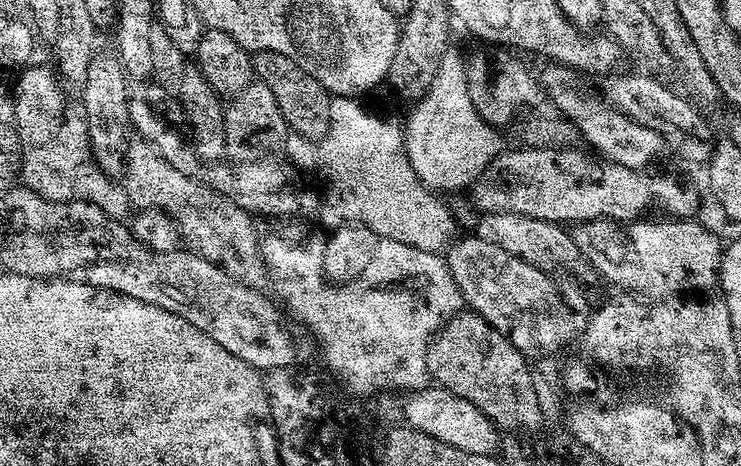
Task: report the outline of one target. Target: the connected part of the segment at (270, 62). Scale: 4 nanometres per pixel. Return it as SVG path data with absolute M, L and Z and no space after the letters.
M262 50L251 53L251 58L255 79L270 88L289 129L297 136L305 136L307 140L321 140L330 126L330 106L333 101L330 93L313 76L306 74L304 67L294 62L294 58L286 58L286 54Z

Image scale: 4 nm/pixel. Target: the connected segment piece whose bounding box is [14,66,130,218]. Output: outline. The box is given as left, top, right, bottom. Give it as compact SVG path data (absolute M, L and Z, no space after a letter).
M48 66L25 68L19 73L20 81L14 84L14 107L16 109L16 128L20 135L22 149L22 180L27 188L44 196L48 200L85 200L98 205L106 214L117 218L127 217L130 205L127 190L123 183L113 182L92 156L92 142L88 134L88 121L79 111L75 112L64 101L60 93L57 73L51 72Z

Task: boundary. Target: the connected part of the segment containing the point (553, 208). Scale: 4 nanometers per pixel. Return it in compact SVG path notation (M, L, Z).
M516 146L516 149L513 152L508 152L508 150L501 150L499 154L490 162L490 166L486 166L486 170L482 170L482 174L475 180L473 184L470 186L470 193L472 192L472 204L479 210L481 213L485 212L509 212L510 214L526 214L530 218L538 218L539 220L551 220L553 222L565 222L564 220L572 220L571 222L583 222L586 220L599 220L601 218L605 220L619 220L621 222L631 222L637 218L643 217L645 214L652 214L648 212L660 212L656 214L663 214L668 218L692 218L697 215L696 213L696 192L692 188L687 188L686 185L683 184L682 181L679 180L676 176L667 176L664 172L652 172L656 170L637 170L634 168L627 168L626 166L622 166L621 164L616 164L613 160L605 160L601 159L599 155L593 154L591 151L583 150L584 152L579 152L581 149L579 147L573 146L570 148L530 148L527 146Z

